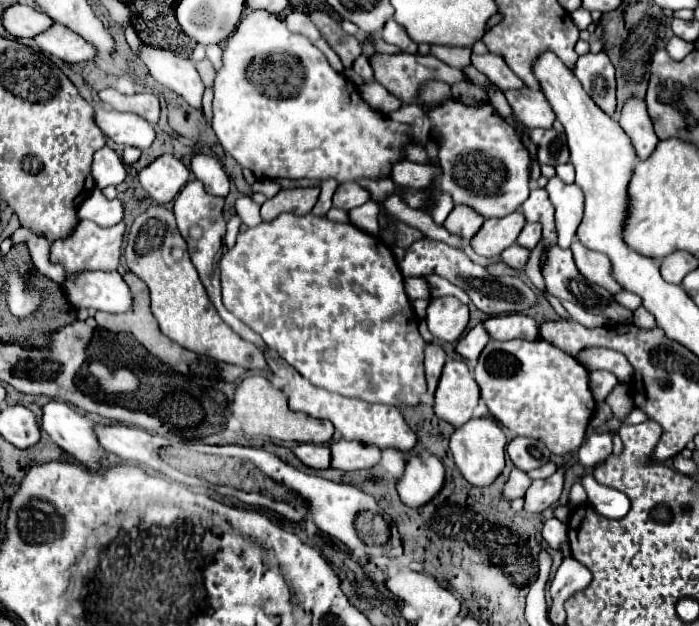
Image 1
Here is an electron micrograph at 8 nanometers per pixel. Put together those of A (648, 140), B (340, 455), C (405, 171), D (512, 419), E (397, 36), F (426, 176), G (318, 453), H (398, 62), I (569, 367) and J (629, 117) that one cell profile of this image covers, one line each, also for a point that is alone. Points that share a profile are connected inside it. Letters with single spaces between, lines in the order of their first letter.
A J
B
C F
D I
E
G
H

